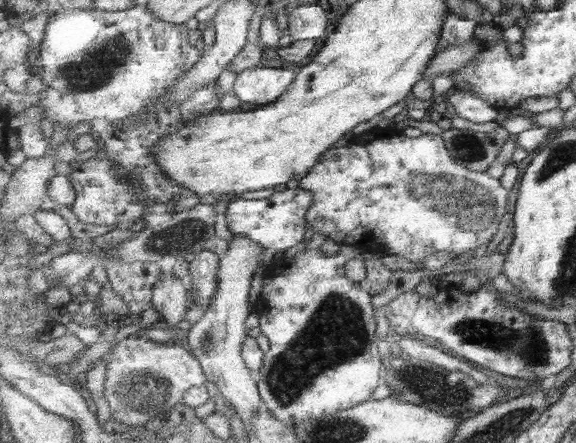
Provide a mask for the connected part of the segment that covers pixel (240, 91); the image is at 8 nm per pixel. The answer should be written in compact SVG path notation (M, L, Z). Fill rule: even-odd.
M251 67L238 73L233 90L241 102L264 106L279 100L295 76L295 71L282 67Z

